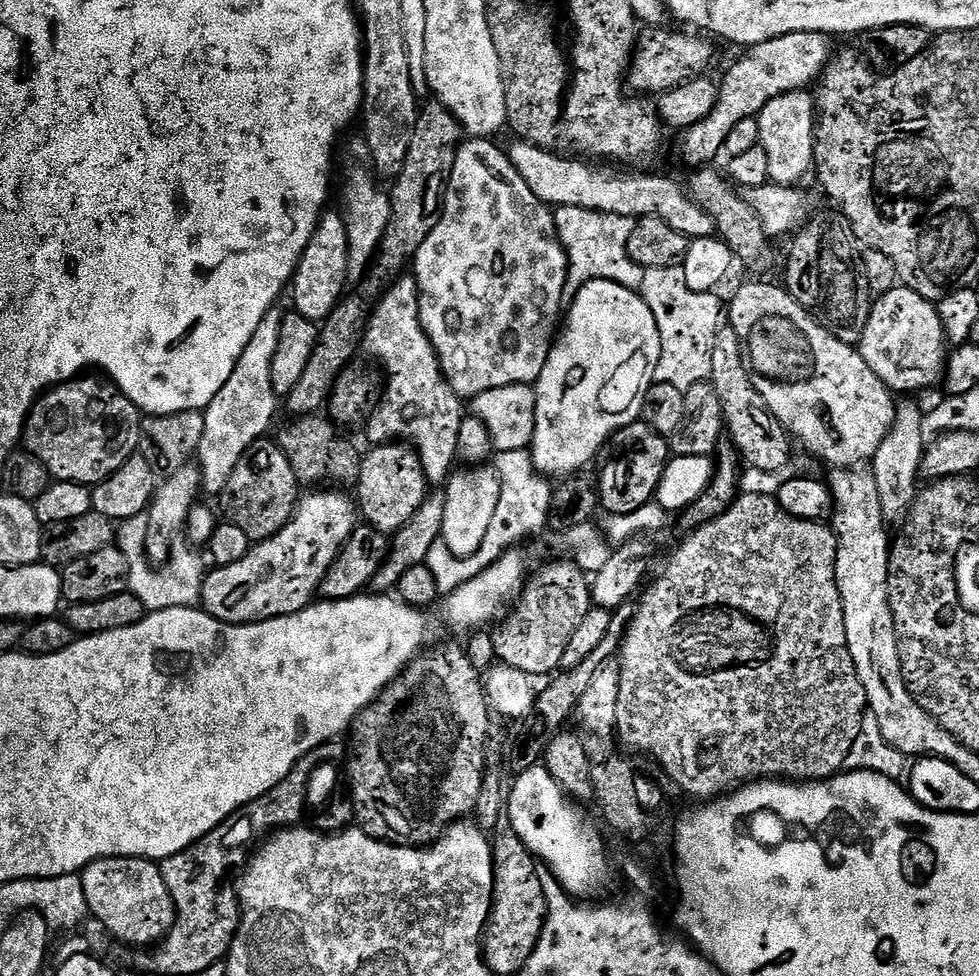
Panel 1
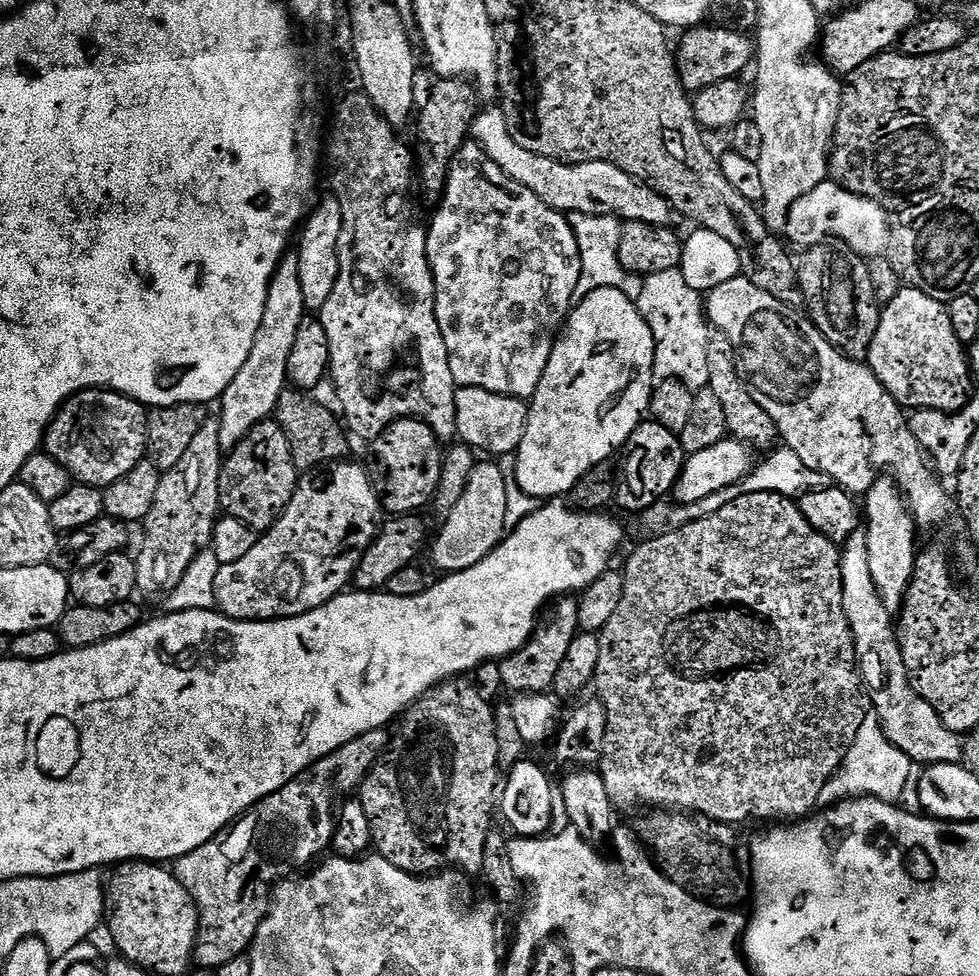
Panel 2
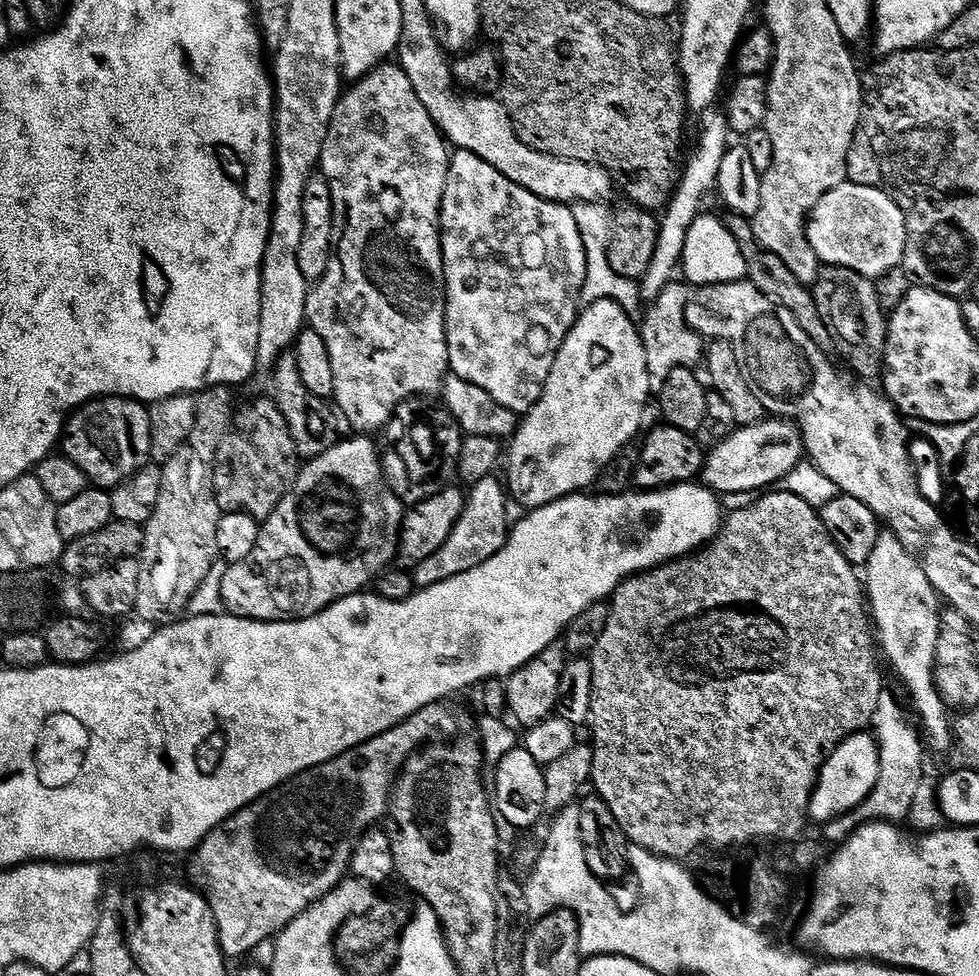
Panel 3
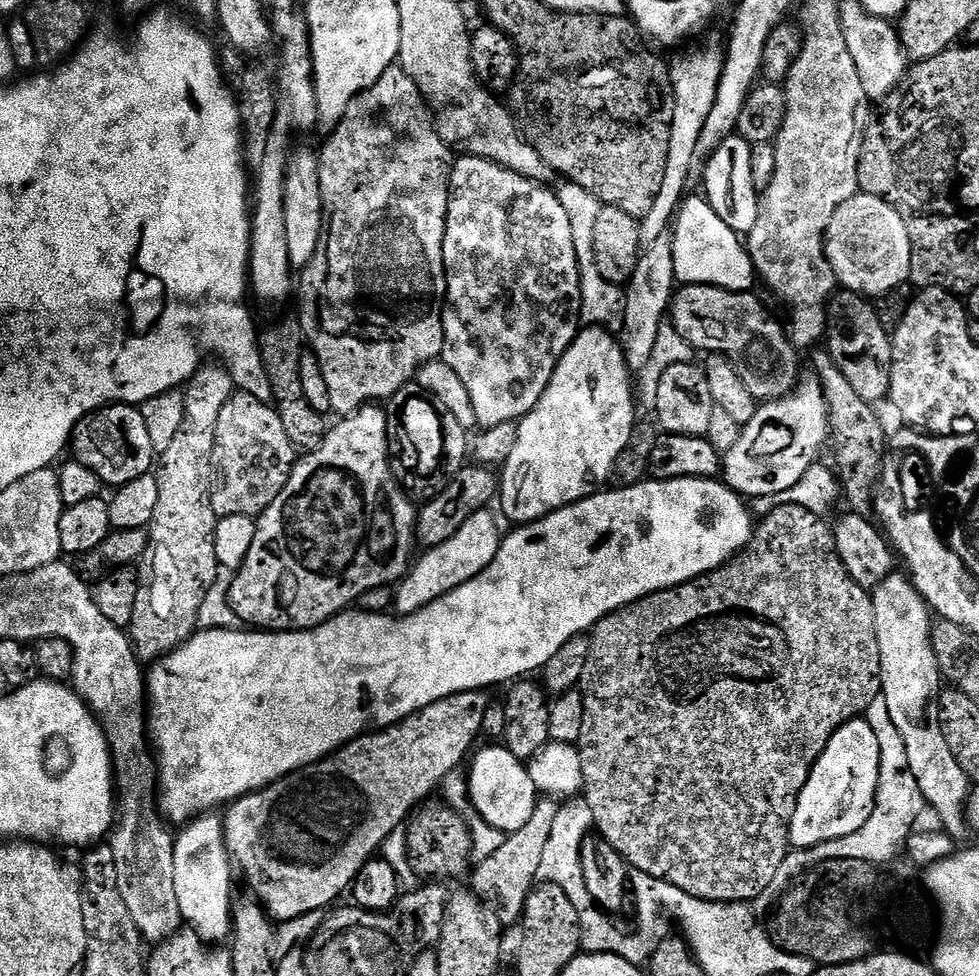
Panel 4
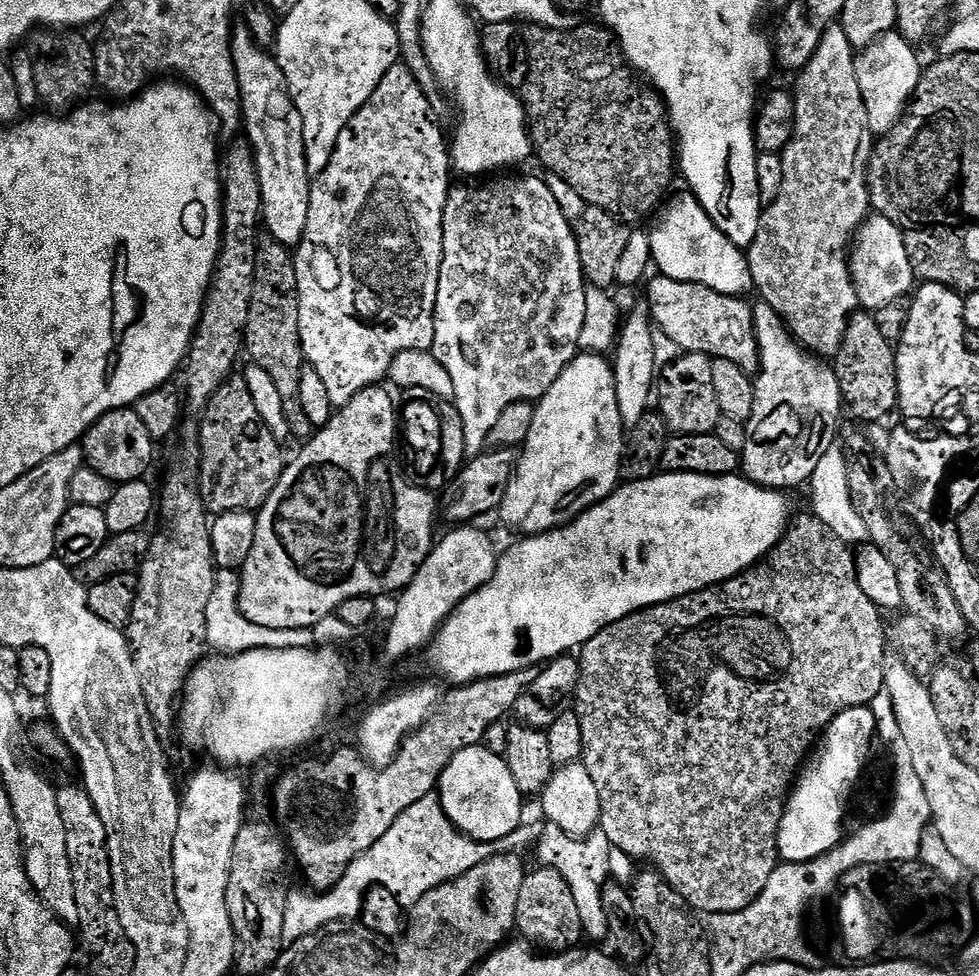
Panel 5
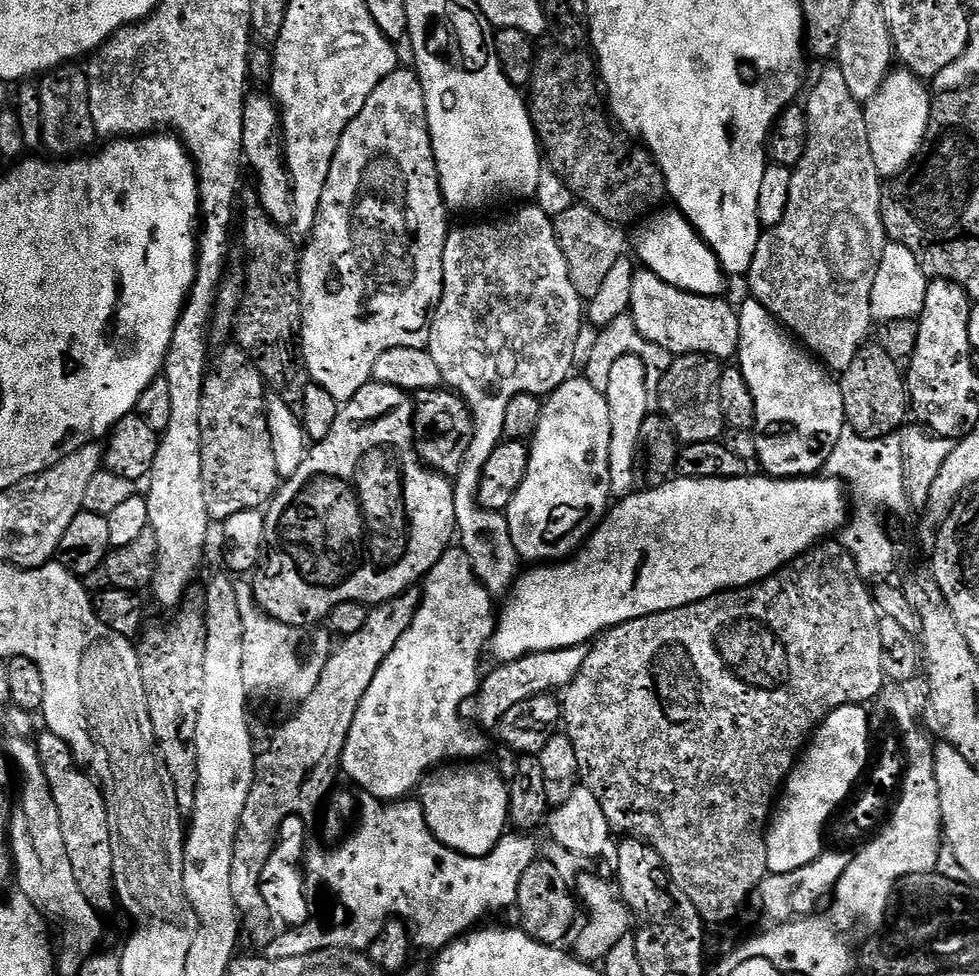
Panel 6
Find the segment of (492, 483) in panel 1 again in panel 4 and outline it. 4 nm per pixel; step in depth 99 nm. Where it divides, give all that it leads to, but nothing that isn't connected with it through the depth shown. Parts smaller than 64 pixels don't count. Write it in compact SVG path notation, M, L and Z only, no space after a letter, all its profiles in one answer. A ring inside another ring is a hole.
M481 510L470 514L466 522L462 522L462 527L458 529L458 534L454 538L446 538L442 546L434 546L423 553L424 557L417 559L404 573L403 580L399 581L394 588L394 608L399 615L409 616L418 610L422 610L430 602L450 594L458 586L470 582L490 562L494 562L494 554L498 554L502 531L496 525L497 513L492 510Z

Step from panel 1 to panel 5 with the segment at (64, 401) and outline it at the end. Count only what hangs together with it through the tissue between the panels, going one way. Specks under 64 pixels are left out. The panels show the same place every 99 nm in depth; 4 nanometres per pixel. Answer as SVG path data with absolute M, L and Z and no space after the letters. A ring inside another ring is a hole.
M135 407L116 408L98 418L98 422L89 426L82 447L87 467L93 468L102 474L102 478L111 480L117 486L149 475L147 472L152 464L154 441L142 418L138 418Z

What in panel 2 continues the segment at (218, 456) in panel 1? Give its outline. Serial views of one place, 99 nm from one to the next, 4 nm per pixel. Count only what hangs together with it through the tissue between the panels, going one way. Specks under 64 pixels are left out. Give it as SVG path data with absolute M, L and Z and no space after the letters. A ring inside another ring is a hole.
M288 254L277 265L276 272L272 275L266 304L262 310L262 324L258 326L254 346L250 346L250 358L246 358L242 370L234 374L234 382L226 386L223 396L218 401L221 449L231 450L242 438L246 438L246 434L254 425L261 424L275 413L278 398L288 384L288 363L290 350L294 350L294 337L298 334L298 326L305 318L302 282L298 282L298 262L295 255Z

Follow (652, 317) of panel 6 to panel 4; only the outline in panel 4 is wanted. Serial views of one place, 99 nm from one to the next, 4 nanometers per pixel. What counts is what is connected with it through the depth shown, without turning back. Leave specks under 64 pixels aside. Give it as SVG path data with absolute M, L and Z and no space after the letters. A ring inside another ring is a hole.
M690 284L681 287L673 295L670 320L674 332L693 349L717 352L728 356L731 371L738 374L744 384L745 393L756 402L779 400L793 391L797 383L797 349L789 333L760 305L760 300L751 291L728 292L709 284ZM681 291L681 292L680 292ZM793 383L793 384L792 384Z

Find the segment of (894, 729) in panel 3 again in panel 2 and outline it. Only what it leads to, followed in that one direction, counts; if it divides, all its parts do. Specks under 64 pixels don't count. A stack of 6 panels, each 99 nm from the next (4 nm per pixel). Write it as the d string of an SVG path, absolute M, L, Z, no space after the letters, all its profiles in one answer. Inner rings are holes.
M867 709L864 713L861 729L854 738L846 758L838 770L823 787L824 795L837 801L856 799L860 796L874 796L880 801L899 803L902 791L908 785L910 766L913 764L908 755L889 742L881 728L881 722L875 709Z

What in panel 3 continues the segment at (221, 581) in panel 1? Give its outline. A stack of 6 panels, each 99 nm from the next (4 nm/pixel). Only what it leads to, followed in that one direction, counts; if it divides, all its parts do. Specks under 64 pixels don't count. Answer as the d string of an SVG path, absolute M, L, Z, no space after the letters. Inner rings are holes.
M356 434L353 437L353 440L341 439L333 448L326 450L326 454L307 461L297 471L296 481L293 482L288 493L280 499L278 506L268 515L268 519L263 521L258 534L258 542L254 542L254 550L250 550L249 556L242 558L242 562L227 565L225 577L222 578L221 602L231 615L240 616L243 620L262 620L265 622L305 620L307 616L316 616L342 598L363 593L367 589L364 588L367 584L368 587L375 585L376 580L389 571L396 556L396 541L400 535L400 526L404 522L406 508L401 497L389 488L388 481L384 478L381 457L376 457L376 448L368 441L371 439L364 434Z

